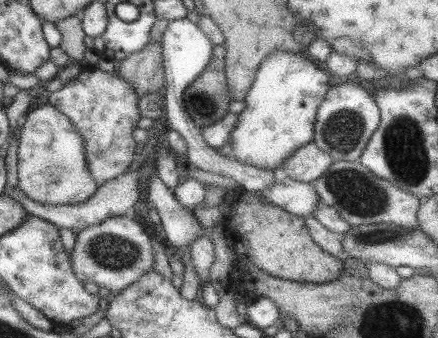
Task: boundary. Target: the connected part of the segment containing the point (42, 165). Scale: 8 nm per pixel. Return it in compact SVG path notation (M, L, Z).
M47 104L23 117L19 141L19 185L23 195L47 205L75 205L87 201L98 184L92 177L85 158L85 141L69 117Z

